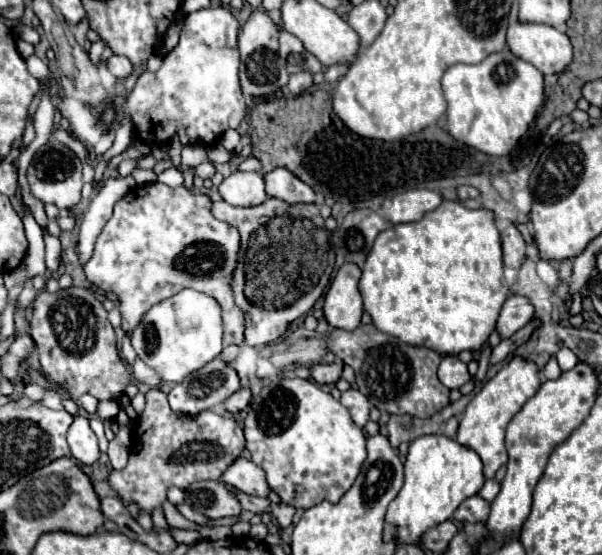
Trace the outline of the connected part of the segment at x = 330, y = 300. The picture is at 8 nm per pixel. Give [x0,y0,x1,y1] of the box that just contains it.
[323,263,363,331]

